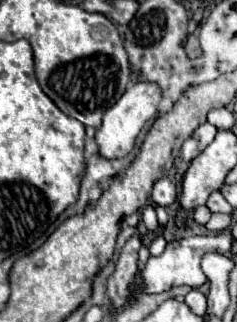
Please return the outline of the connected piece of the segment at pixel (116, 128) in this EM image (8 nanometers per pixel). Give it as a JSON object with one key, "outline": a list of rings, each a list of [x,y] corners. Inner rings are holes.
{"outline":[[[134,83],[126,89],[126,93],[116,101],[114,107],[110,107],[104,113],[102,125],[96,129],[96,145],[98,145],[98,155],[102,155],[104,159],[122,159],[126,157],[132,147],[134,141],[140,133],[140,129],[144,127],[144,123],[156,115],[158,103],[160,103],[160,93],[158,93],[158,85],[146,85],[146,83]]]}

